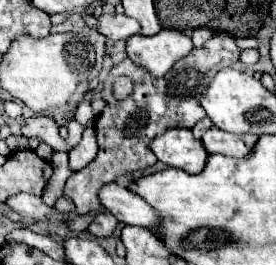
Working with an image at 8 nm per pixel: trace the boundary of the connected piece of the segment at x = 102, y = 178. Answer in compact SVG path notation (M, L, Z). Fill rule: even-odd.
M216 32L202 48L194 48L188 56L178 60L164 78L154 78L148 70L130 62L130 58L122 60L120 64L112 68L110 76L104 80L104 90L102 90L106 108L96 118L98 156L86 168L74 172L68 178L66 190L64 190L64 194L76 204L76 214L88 214L92 210L100 210L100 214L88 226L92 234L110 236L118 224L118 220L102 206L98 198L98 190L104 184L110 184L124 174L132 174L136 170L154 166L156 156L148 148L152 138L162 134L170 126L194 128L194 124L206 116L204 110L198 106L198 102L200 102L200 96L206 92L210 78L220 68L226 68L238 62L238 58L240 58L240 48L236 46L234 38L224 32ZM118 76L128 76L130 80L134 80L134 90L124 100L116 100L112 94L112 78L118 78ZM154 102L166 102L166 104L162 108L156 108Z

